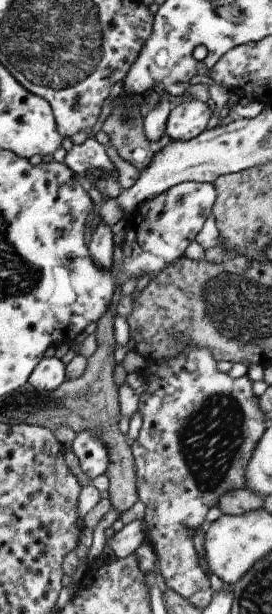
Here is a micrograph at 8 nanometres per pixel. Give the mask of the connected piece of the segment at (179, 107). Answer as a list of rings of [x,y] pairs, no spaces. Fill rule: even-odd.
[[[178,98],[165,122],[166,141],[187,141],[200,134],[213,122],[213,113],[205,102]]]

